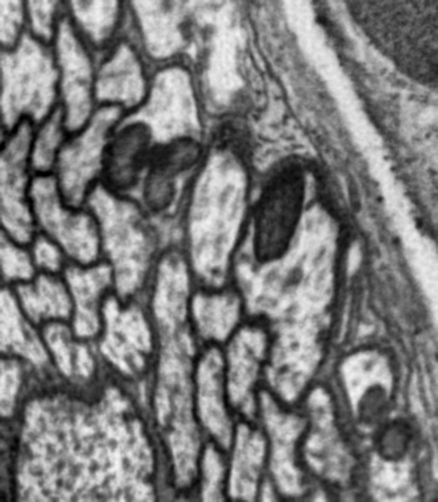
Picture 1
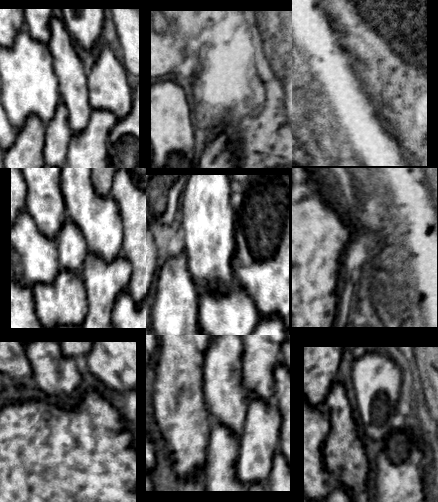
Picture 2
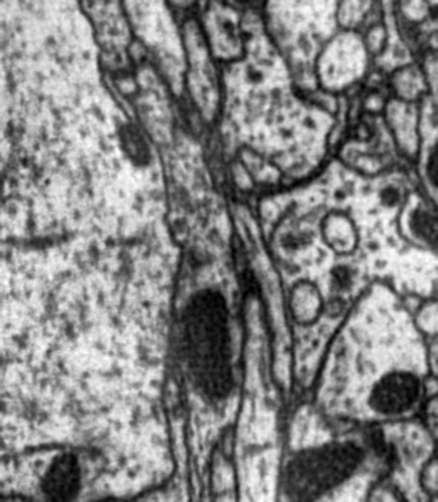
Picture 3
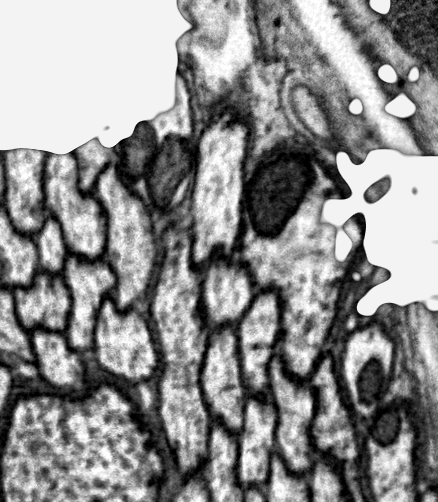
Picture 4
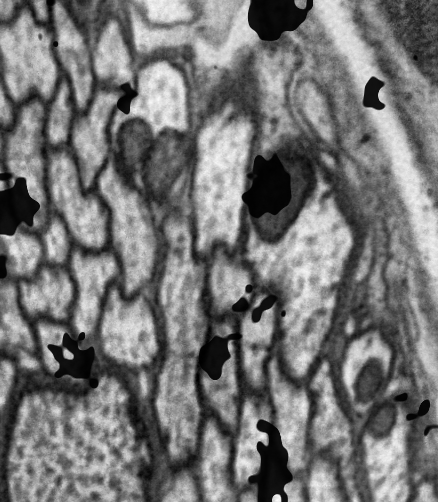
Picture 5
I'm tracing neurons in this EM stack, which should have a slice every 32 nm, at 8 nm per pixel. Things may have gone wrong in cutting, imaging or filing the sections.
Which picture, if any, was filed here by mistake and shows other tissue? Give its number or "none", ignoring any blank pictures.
3

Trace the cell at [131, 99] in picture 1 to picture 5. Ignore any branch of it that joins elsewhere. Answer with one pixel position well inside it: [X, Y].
[113, 63]

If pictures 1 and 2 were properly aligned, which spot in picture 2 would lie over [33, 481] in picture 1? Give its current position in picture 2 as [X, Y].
[3, 486]

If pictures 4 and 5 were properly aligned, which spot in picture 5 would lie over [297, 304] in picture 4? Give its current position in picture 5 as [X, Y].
[295, 309]

